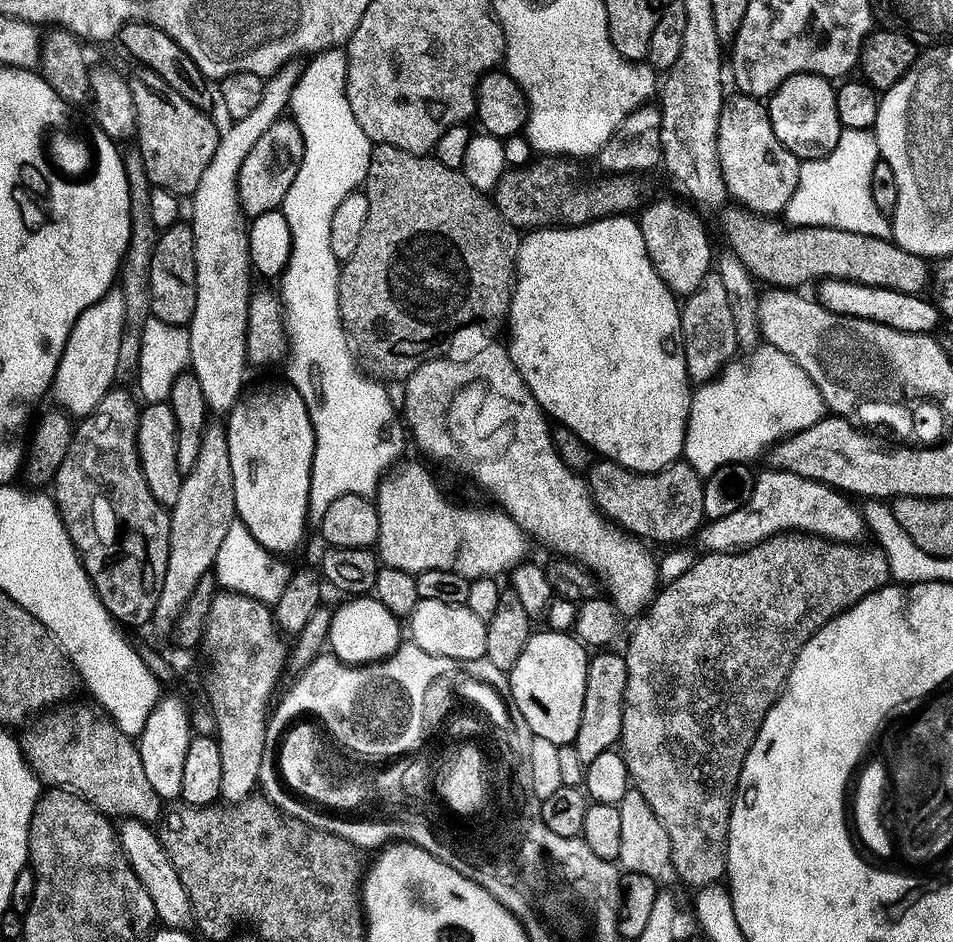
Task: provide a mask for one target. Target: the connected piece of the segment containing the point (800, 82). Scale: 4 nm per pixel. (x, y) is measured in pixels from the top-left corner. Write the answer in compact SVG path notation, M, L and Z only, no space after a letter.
M813 72L794 74L776 87L767 105L778 142L799 156L801 161L821 159L834 150L842 129L836 105L836 88L829 77L815 76Z

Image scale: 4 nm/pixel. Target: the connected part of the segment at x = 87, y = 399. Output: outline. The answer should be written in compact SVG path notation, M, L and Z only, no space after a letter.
M118 288L92 303L75 320L59 358L50 389L57 404L74 418L83 418L105 397L117 379L119 343L125 328L125 302Z

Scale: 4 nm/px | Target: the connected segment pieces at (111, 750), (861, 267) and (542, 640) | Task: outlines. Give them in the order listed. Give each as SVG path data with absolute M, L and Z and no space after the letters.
M65 702L51 709L39 721L41 724L37 728L29 727L27 729L29 732L19 737L20 749L24 751L24 757L32 767L33 774L38 777L41 785L48 788L66 788L70 792L75 792L86 803L109 818L143 822L159 821L162 815L162 801L158 794L154 794L154 786L150 786L150 781L146 778L140 749L134 743L133 737L127 736L111 716L97 710L91 703L88 703L89 705L76 703Z
M743 206L725 207L720 214L720 228L730 252L757 281L765 280L768 286L796 290L801 287L799 284L808 284L811 280L836 278L917 295L931 281L929 261L902 250L887 237L858 234L838 227L793 226Z
M533 631L528 637L522 654L518 654L518 662L514 662L508 673L510 700L533 737L546 738L557 745L571 745L582 716L590 652L575 635L543 631Z

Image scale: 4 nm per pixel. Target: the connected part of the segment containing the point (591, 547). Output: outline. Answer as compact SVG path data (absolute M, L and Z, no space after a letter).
M503 343L488 344L485 348L478 349L473 356L466 357L465 360L435 360L435 358L429 358L418 365L414 370L414 374L408 377L403 388L404 408L402 404L402 420L406 425L407 431L410 433L411 443L413 440L430 459L437 460L438 463L445 464L446 467L453 468L454 471L461 472L464 476L469 476L478 487L485 488L497 500L493 501L533 541L541 540L546 547L553 548L556 554L559 554L561 557L584 565L585 568L591 571L601 581L605 582L605 580L608 580L607 595L620 614L636 611L636 613L639 613L651 601L658 588L657 557L652 557L643 548L645 545L639 539L633 538L629 533L617 527L615 523L609 522L604 513L596 507L596 501L592 499L592 495L588 492L585 477L573 472L571 468L567 468L564 465L552 441L552 428L550 427L549 417L546 415L544 409L540 407L539 402L534 398L532 391L526 386L522 374L518 374L518 370L510 358L507 347Z

